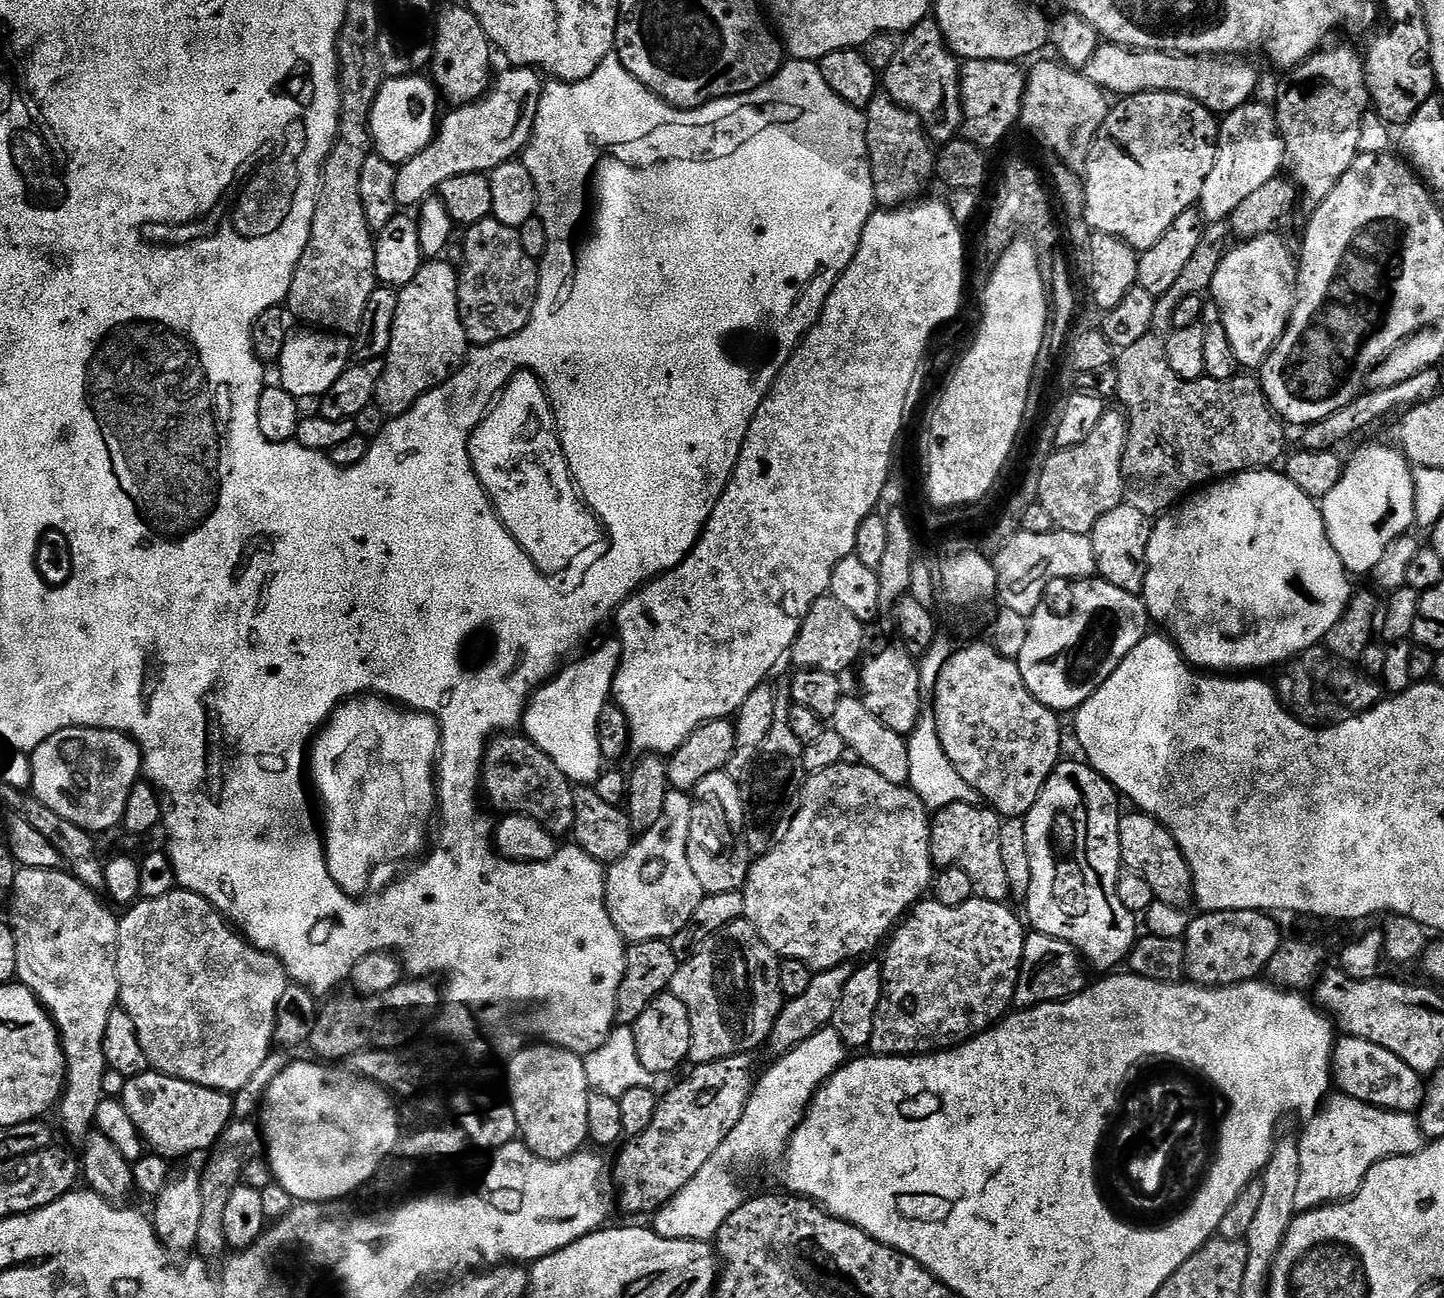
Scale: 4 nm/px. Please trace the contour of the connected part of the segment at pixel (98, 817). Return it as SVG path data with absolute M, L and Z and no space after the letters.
M67 728L50 734L30 755L31 795L46 802L50 810L93 834L123 821L126 798L142 776L140 745L131 736L105 728Z

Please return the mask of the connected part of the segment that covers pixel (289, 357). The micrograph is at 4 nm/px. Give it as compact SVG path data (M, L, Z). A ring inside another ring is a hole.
M304 326L299 329L301 332L293 331L288 337L286 346L282 346L282 354L278 361L280 367L279 387L284 388L291 396L295 396L301 402L307 402L308 399L319 398L326 394L326 390L330 390L330 386L334 386L334 382L338 382L338 378L348 369L350 357L354 352L354 344L347 335L329 332L327 330L313 330L311 327Z

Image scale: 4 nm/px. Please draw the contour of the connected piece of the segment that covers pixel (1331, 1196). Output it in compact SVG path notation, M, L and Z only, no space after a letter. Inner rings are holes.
M1343 1094L1329 1095L1309 1120L1312 1121L1304 1133L1298 1136L1302 1174L1298 1174L1298 1190L1294 1193L1297 1213L1348 1200L1377 1162L1391 1156L1409 1156L1426 1143L1419 1119L1413 1113L1375 1108Z

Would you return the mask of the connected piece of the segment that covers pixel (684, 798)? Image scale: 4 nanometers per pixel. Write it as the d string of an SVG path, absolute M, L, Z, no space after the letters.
M670 790L662 818L650 831L633 839L630 850L607 869L604 885L608 913L625 941L637 944L647 940L671 941L694 918L698 902L702 902L702 882L690 866L688 842L693 839L692 804L689 793Z

